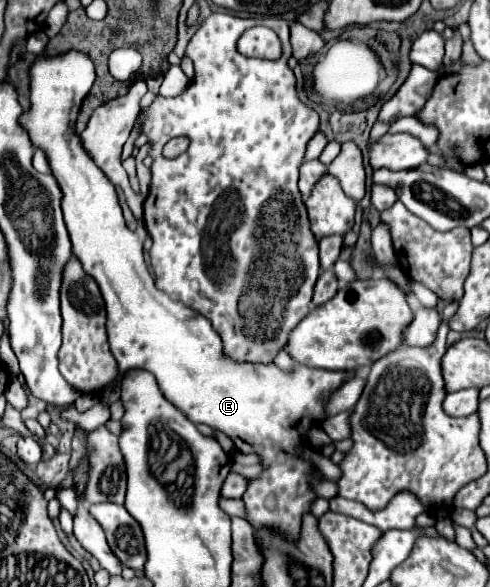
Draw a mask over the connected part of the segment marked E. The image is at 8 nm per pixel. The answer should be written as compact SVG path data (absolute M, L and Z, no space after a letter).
M71 51L65 57L45 59L39 57L31 67L31 111L21 115L23 127L29 131L29 137L37 149L43 149L49 157L51 171L63 191L63 215L65 225L73 243L73 253L83 263L83 269L97 281L105 305L107 305L107 319L109 319L109 345L111 353L119 363L121 373L129 369L145 369L155 375L161 393L179 407L191 421L205 423L213 429L221 429L227 433L235 447L241 453L257 453L267 467L261 477L251 479L247 493L243 495L247 507L247 521L253 527L267 525L283 531L289 539L299 535L301 515L309 511L315 493L307 485L307 473L313 469L311 463L303 461L303 457L295 451L297 445L307 445L307 431L311 425L323 419L323 399L331 389L337 389L347 375L351 373L327 373L327 369L311 369L297 365L295 371L285 373L277 365L261 365L261 363L233 363L223 357L221 351L221 337L211 327L209 319L201 317L199 313L179 305L177 301L169 299L155 287L155 281L147 269L144 260L143 246L149 236L144 221L138 222L135 231L129 231L117 201L115 187L103 175L103 171L87 157L85 149L81 147L81 139L77 137L71 126L75 125L81 99L89 93L95 81L95 67L93 61L79 53Z

